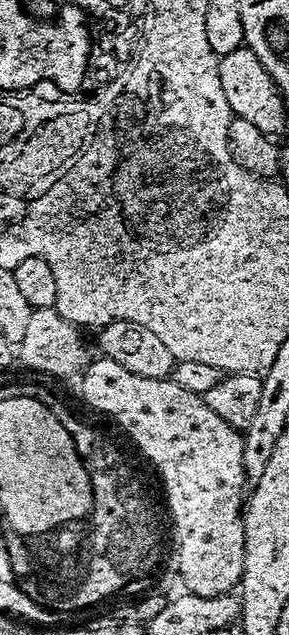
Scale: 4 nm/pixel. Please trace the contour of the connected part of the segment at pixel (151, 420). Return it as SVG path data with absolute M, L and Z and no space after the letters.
M98 357L98 360L87 362L84 368L84 374L81 376L85 382L86 397L90 403L97 404L97 407L106 408L106 411L112 411L130 431L134 432L134 437L142 444L145 451L153 456L158 466L162 467L162 472L166 477L167 487L169 487L170 501L173 503L173 510L168 514L169 521L174 522L174 567L178 570L178 575L182 578L182 583L187 592L200 597L220 597L229 595L242 582L242 570L244 569L244 525L242 524L242 513L244 510L244 491L242 495L242 485L247 484L247 477L242 468L242 443L243 432L237 427L229 424L223 417L217 416L205 404L203 396L196 393L188 393L188 389L180 389L180 385L174 383L173 378L165 379L140 377L136 373L128 373L124 365L105 357Z

